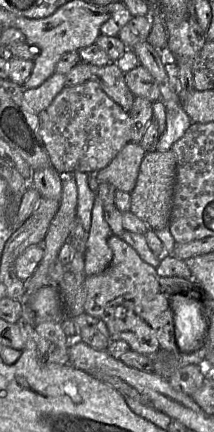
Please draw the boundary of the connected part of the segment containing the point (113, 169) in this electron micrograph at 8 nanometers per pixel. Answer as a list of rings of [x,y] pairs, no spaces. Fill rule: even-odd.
[[[130,141],[103,169],[95,173],[99,184],[109,183],[116,190],[131,193],[146,151],[139,143]]]

